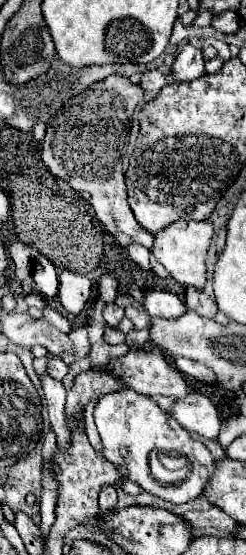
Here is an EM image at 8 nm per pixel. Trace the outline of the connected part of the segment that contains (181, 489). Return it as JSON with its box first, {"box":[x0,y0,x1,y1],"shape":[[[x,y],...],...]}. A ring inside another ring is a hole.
{"box":[94,389,214,503],"shape":[[[132,389],[112,391],[98,399],[94,421],[104,445],[104,457],[144,491],[170,501],[188,503],[204,493],[206,481],[214,475],[214,459],[204,443],[190,437],[150,397]]]}

